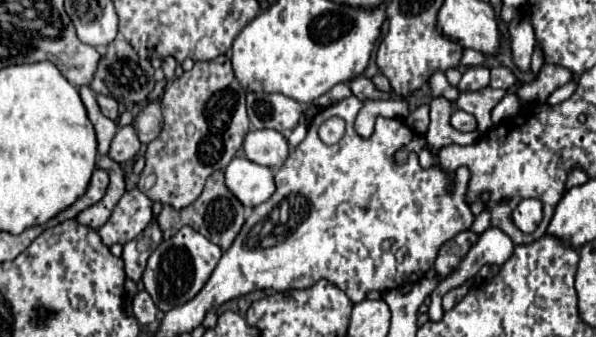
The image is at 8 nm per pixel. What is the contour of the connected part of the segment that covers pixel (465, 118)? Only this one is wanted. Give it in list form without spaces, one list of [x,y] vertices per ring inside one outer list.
[[[455,109],[453,115],[451,115],[451,125],[457,129],[457,131],[475,131],[477,129],[477,121],[473,119],[473,115],[461,111],[461,109]]]

